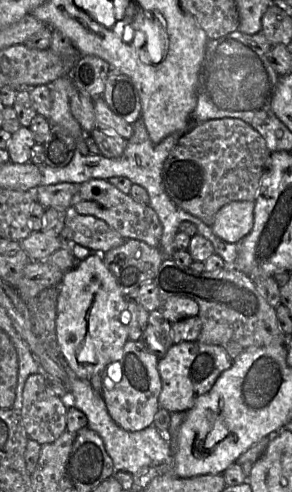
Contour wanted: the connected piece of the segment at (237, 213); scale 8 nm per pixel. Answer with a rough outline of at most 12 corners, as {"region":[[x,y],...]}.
{"region":[[254,201],[224,205],[211,225],[228,243],[252,230]]}

